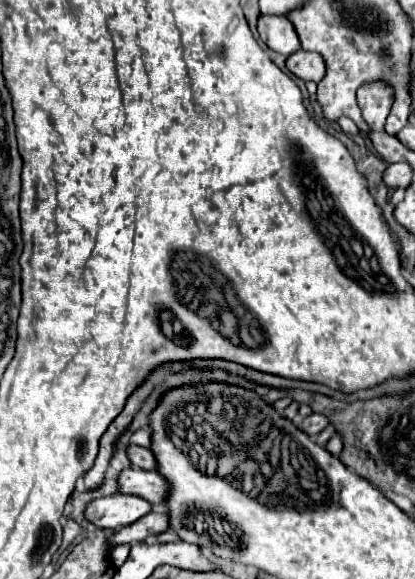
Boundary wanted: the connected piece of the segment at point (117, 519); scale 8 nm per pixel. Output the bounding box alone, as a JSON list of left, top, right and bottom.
[87,495,151,529]

